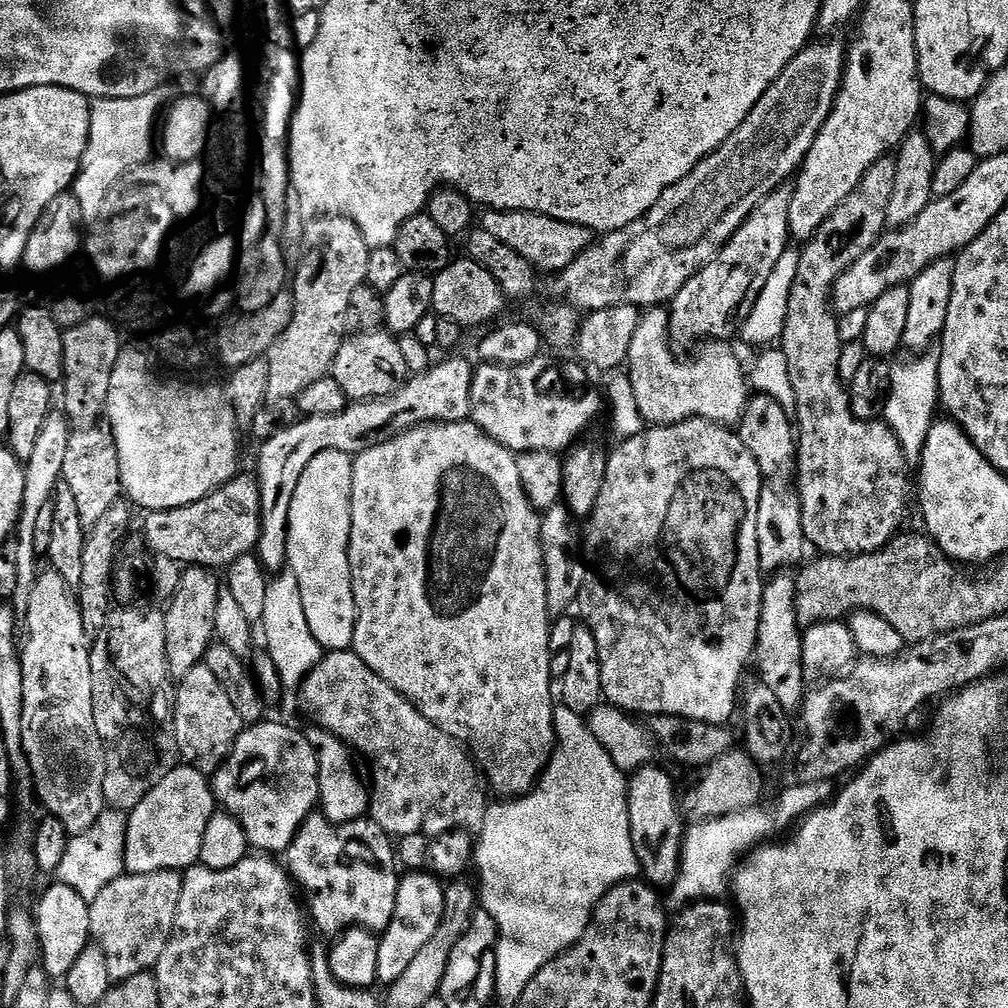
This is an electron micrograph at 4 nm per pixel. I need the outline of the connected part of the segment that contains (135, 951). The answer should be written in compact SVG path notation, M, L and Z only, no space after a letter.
M155 872L154 874L121 874L98 898L89 903L90 930L92 940L106 954L106 963L110 969L113 982L121 982L134 978L136 974L152 972L156 963L162 958L166 946L172 937L178 914L178 902L182 902L182 886L184 878L180 872Z

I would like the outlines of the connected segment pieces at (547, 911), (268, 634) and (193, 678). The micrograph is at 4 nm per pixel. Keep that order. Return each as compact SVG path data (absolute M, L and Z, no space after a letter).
M576 728L572 732L572 753L569 756L553 755L549 765L544 769L535 788L527 796L515 799L513 802L496 802L489 807L484 816L484 822L478 832L478 843L475 845L474 864L480 867L480 884L478 896L482 901L483 911L489 912L496 920L498 939L496 942L496 996L506 1003L515 1005L526 986L557 956L568 951L569 948L580 943L585 932L588 931L594 920L596 907L600 900L612 888L624 884L627 880L637 879L638 863L635 854L634 842L631 840L631 822L628 817L628 790L625 773L614 764L610 754L604 748L601 737L592 732L583 732Z
M291 570L281 571L268 585L263 628L264 640L268 643L266 654L278 670L281 685L285 689L299 689L304 680L320 665L322 649L318 638L314 638L310 622L306 620L306 606L302 602L298 578Z
M197 666L188 673L186 683L174 696L174 719L176 722L176 744L180 747L180 755L185 765L199 768L205 774L212 774L224 764L232 755L241 732L246 725L241 718L236 704L230 698L230 694L218 682L218 678L207 666Z

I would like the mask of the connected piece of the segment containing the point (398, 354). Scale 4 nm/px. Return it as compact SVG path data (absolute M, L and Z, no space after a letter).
M380 330L356 334L345 341L336 356L334 379L349 401L383 400L397 395L409 383L410 369L400 343L395 335Z

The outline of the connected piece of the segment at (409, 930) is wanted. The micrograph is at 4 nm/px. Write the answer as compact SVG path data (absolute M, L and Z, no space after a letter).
M409 871L398 886L398 898L392 925L385 928L379 937L378 946L378 981L381 985L390 986L418 958L418 950L426 946L438 934L440 923L444 921L446 908L445 885L431 871Z

